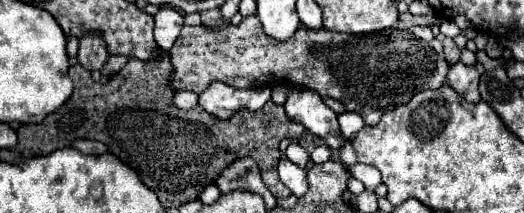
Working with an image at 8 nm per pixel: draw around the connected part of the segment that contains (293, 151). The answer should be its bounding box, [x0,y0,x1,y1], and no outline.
[285,143,310,169]

